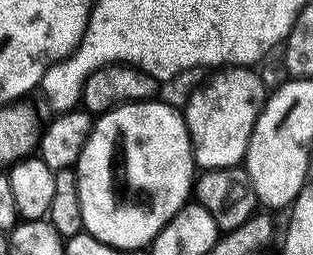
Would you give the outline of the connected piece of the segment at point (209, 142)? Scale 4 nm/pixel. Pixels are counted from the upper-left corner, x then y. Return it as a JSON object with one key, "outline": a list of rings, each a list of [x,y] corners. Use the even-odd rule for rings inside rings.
{"outline":[[[225,66],[210,76],[213,77],[206,84],[190,94],[183,107],[185,125],[193,143],[193,162],[201,170],[236,168],[245,159],[255,122],[265,107],[267,90],[260,71],[249,66]]]}

